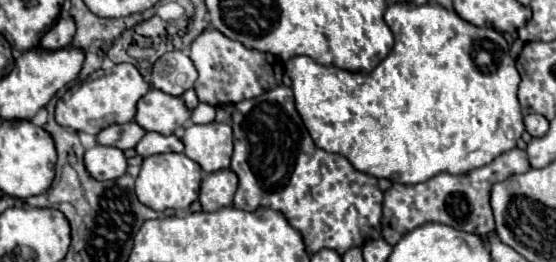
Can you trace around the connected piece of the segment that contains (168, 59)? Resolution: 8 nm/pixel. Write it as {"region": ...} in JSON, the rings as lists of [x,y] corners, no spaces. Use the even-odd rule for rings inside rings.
{"region":[[[182,50],[162,54],[152,68],[152,86],[172,96],[182,96],[188,88],[194,86],[196,78],[196,66]]]}

